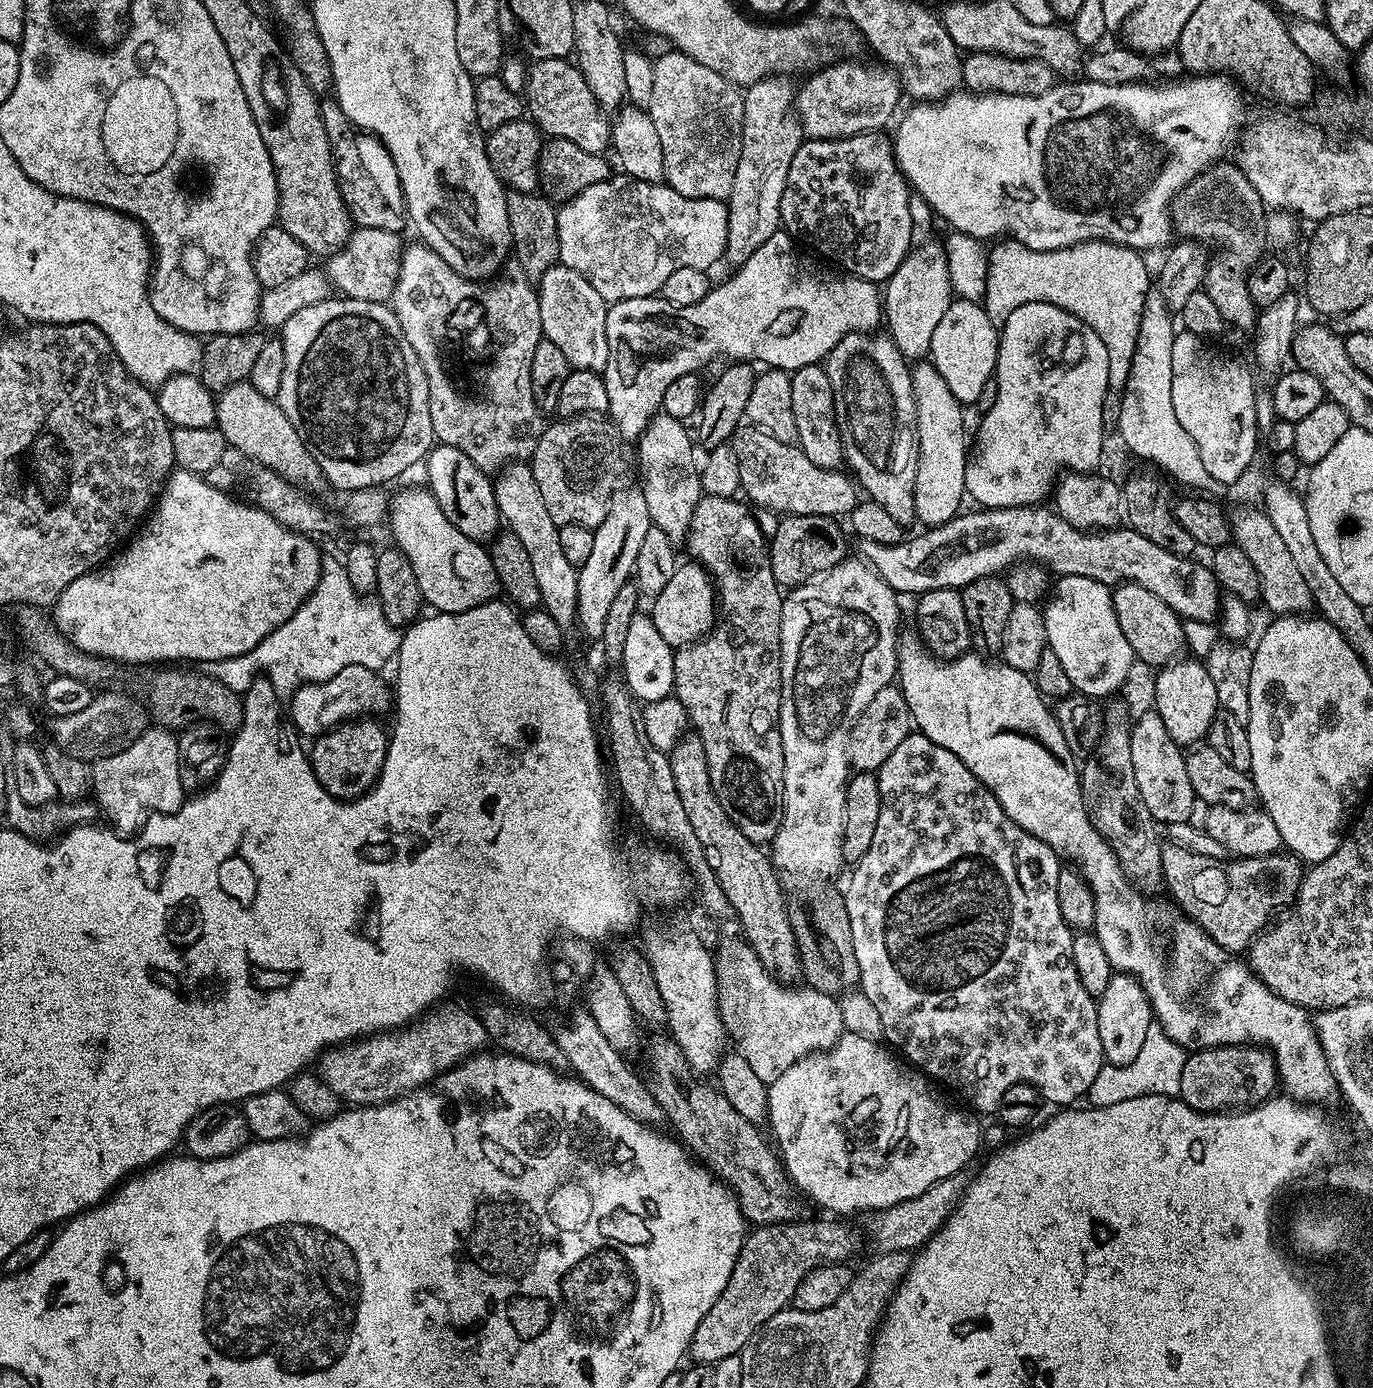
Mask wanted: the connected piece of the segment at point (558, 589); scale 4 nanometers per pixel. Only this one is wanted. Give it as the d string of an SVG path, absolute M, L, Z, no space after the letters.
M507 469L501 473L500 480L493 485L496 509L499 512L501 525L505 531L518 538L534 576L539 590L541 607L553 618L561 628L575 623L577 619L577 576L575 565L562 558L561 547L558 546L558 528L540 505L540 497L536 488L528 483L522 473Z

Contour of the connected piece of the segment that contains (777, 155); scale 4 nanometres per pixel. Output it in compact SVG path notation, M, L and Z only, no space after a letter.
M769 78L760 80L756 84L747 85L746 91L743 93L744 98L744 126L740 137L740 146L736 158L736 169L732 178L732 189L726 201L728 206L728 233L726 234L726 244L724 246L723 259L729 260L732 266L739 266L746 262L746 258L750 258L750 254L754 254L754 250L758 250L758 246L762 246L762 242L766 242L766 238L770 238L775 232L781 231L780 223L780 199L784 193L784 187L788 181L788 167L792 165L794 154L802 143L802 129L798 123L797 117L794 115L794 88L787 84L784 78Z

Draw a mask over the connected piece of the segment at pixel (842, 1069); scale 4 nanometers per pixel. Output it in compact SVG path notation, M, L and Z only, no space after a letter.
M845 1033L833 1048L804 1056L772 1080L768 1087L768 1126L771 1126L774 1132L778 1144L776 1148L789 1181L808 1194L814 1203L821 1204L826 1211L848 1216L851 1212L883 1212L902 1202L918 1198L918 1194L930 1190L930 1186L957 1175L964 1170L960 1168L966 1167L968 1159L979 1150L980 1132L968 1121L966 1115L952 1108L944 1099L938 1098L935 1090L937 1091L929 1077L919 1069L910 1067L883 1043L864 1040L849 1033Z

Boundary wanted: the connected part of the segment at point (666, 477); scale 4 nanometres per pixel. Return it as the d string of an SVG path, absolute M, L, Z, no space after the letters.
M657 414L649 420L646 430L634 444L636 460L640 463L638 492L643 497L647 519L651 527L662 530L662 534L666 534L666 538L670 538L674 546L685 539L688 523L698 499L697 489L695 488L695 492L684 477L684 455L691 450L693 444L689 429L687 432L684 427L685 425L673 416Z

